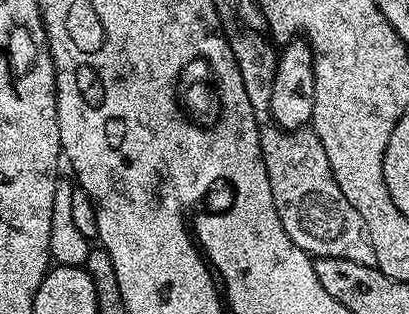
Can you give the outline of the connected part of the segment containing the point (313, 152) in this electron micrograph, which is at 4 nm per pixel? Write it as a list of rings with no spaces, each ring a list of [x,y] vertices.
[[[232,21],[227,30],[239,76],[243,76],[243,89],[247,91],[247,100],[251,100],[260,127],[261,155],[267,168],[267,180],[271,180],[275,212],[287,236],[313,258],[342,258],[355,260],[355,264],[376,266],[375,248],[371,248],[363,216],[359,216],[359,212],[347,204],[347,196],[339,192],[339,184],[331,172],[331,164],[327,164],[327,152],[323,152],[319,136],[312,128],[282,130],[280,126],[270,124],[271,88],[278,56],[274,43],[261,32],[257,36],[241,33]]]

